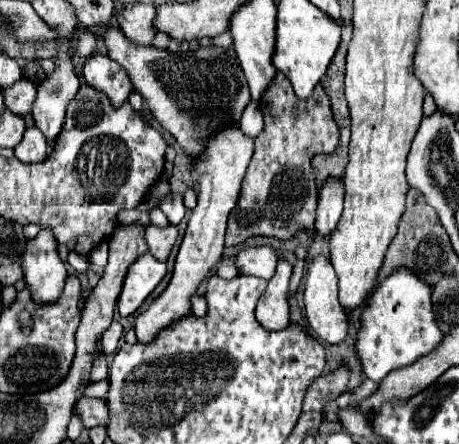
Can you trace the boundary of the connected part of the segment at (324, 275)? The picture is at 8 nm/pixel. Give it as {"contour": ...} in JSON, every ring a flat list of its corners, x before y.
{"contour":[[323,255,313,257,307,267,303,303,305,303,305,319,319,339,327,343,341,343,347,337,347,313,343,311,337,299,337,275,329,259]]}

